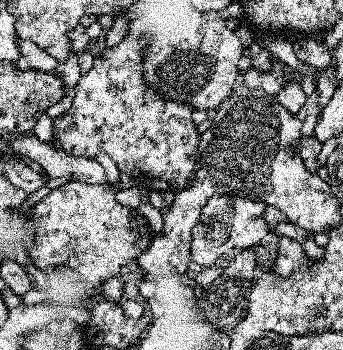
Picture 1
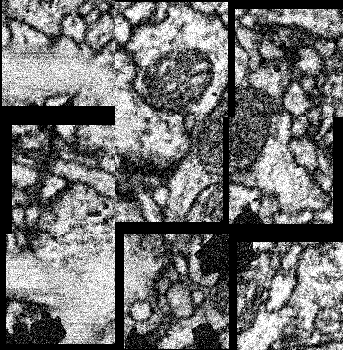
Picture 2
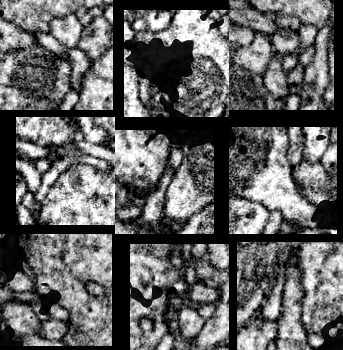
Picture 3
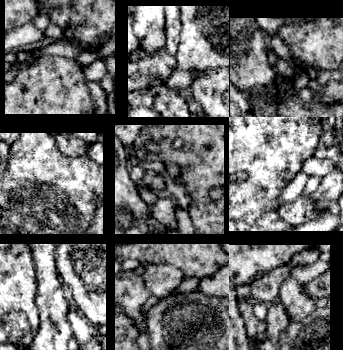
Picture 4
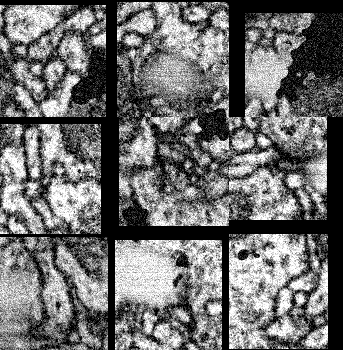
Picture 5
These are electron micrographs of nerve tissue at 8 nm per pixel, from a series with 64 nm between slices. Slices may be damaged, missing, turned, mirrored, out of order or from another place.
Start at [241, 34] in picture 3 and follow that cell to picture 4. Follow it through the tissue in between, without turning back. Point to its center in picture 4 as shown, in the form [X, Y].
[320, 288]

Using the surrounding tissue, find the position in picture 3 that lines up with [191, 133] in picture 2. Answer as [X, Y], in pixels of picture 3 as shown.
[182, 157]

